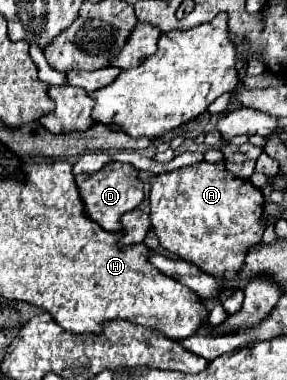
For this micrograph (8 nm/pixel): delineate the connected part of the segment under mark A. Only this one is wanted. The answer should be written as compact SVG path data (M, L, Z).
M197 162L151 180L151 224L159 242L221 282L231 282L245 266L247 252L263 236L263 194L249 180L227 172L225 162Z

